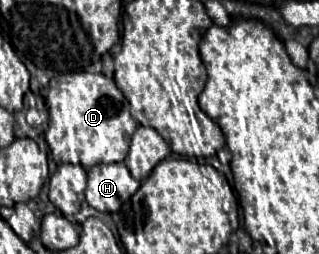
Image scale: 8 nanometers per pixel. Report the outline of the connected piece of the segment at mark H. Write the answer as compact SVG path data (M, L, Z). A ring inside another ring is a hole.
M97 164L87 170L87 204L99 212L117 212L139 188L125 164Z

